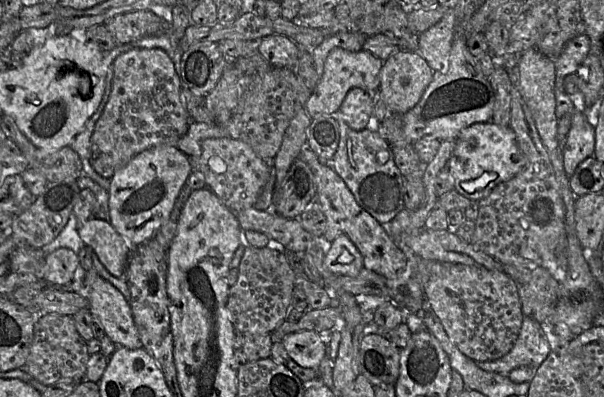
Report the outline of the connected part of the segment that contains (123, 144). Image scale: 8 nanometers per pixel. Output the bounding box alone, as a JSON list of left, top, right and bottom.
[90,48,190,179]

